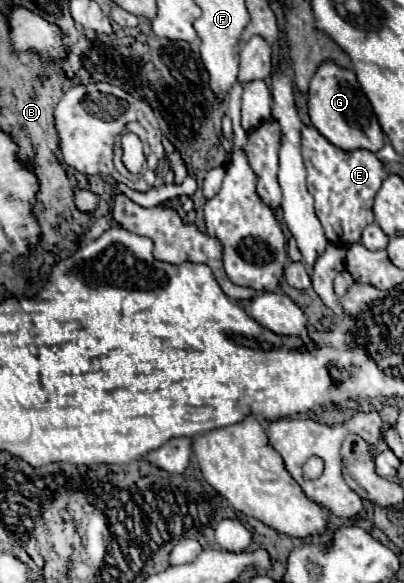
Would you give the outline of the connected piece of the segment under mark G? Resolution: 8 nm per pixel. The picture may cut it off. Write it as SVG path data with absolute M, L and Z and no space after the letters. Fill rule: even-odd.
M334 62L320 64L316 74L312 76L308 92L308 114L312 124L320 130L320 134L340 150L366 148L370 152L378 152L384 146L382 128L374 116L368 98L360 90L356 74L352 70L336 66Z

